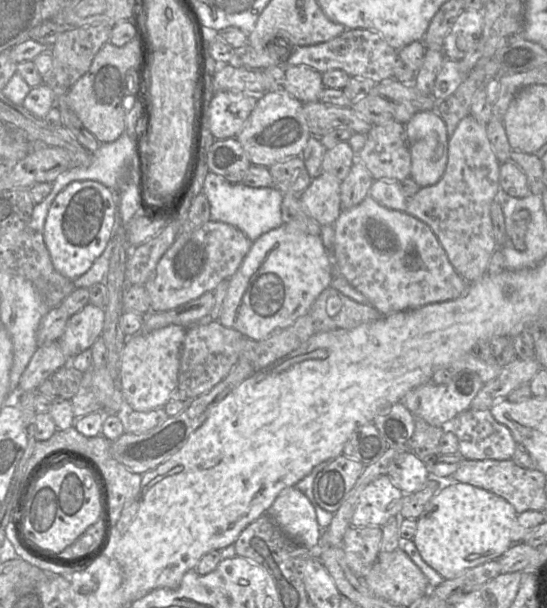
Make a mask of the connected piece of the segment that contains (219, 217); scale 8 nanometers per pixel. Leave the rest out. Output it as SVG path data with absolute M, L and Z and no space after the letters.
M209 171L202 192L210 203L210 220L237 227L251 241L283 224L281 204L284 194L274 186L249 187L243 183L230 182L225 177Z

